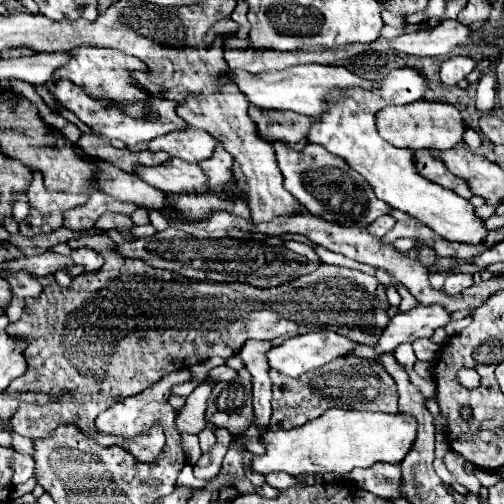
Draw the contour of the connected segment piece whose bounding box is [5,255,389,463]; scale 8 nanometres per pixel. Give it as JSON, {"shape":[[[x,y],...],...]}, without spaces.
{"shape":[[[113,255],[105,259],[105,265],[99,271],[77,277],[69,289],[51,283],[43,287],[43,293],[37,299],[27,297],[19,321],[7,325],[5,329],[7,333],[27,335],[29,341],[29,347],[25,351],[27,373],[9,385],[7,395],[25,393],[25,391],[45,391],[55,395],[63,387],[71,389],[71,393],[63,395],[59,401],[47,403],[45,407],[23,403],[23,407],[19,407],[19,411],[11,417],[11,427],[23,437],[39,439],[51,435],[51,431],[59,423],[75,423],[98,445],[125,447],[139,461],[151,463],[165,445],[163,429],[149,429],[147,433],[135,439],[101,435],[97,434],[97,427],[95,427],[97,415],[125,397],[143,393],[147,387],[157,383],[161,377],[173,373],[175,369],[189,367],[193,363],[205,361],[215,355],[225,359],[233,357],[249,339],[271,341],[285,333],[303,335],[309,331],[335,331],[347,335],[349,339],[355,339],[357,343],[375,345],[379,333],[389,323],[387,309],[389,303],[385,297],[385,287],[373,275],[337,267],[337,265],[321,265],[317,271],[309,275],[301,275],[277,287],[259,289],[245,283],[193,281],[193,279],[185,279],[183,275],[175,275],[175,273],[171,275],[169,271],[155,269],[145,261],[133,261],[133,259]]]}

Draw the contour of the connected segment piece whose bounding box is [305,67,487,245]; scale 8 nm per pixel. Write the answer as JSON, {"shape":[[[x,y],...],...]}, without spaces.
{"shape":[[[409,67],[389,71],[383,77],[381,85],[371,91],[361,89],[361,87],[353,87],[347,91],[335,89],[329,93],[327,109],[311,125],[305,141],[317,143],[325,147],[329,153],[345,159],[345,163],[353,171],[363,175],[363,179],[369,183],[369,187],[375,191],[375,195],[383,203],[419,219],[423,225],[433,229],[443,239],[469,243],[469,245],[481,245],[487,241],[487,229],[485,229],[483,219],[477,217],[475,207],[467,199],[455,195],[455,191],[445,189],[421,177],[419,171],[415,169],[415,149],[395,147],[377,133],[375,115],[379,109],[387,105],[413,103],[423,97],[425,89],[427,89],[427,79]]]}

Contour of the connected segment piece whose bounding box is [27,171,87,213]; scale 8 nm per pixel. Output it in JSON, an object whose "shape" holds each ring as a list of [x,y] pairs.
{"shape":[[[33,171],[33,181],[27,189],[29,193],[29,201],[31,207],[41,211],[41,213],[55,213],[55,211],[67,211],[79,205],[87,203],[87,195],[79,193],[79,195],[69,195],[69,193],[51,193],[45,189],[43,185],[43,175],[39,171]]]}

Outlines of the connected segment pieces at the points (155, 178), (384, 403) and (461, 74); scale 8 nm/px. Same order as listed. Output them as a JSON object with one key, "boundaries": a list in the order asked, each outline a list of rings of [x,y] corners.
{"boundaries":[[[[171,159],[159,167],[139,167],[137,175],[165,193],[209,193],[207,177],[197,163]]],[[[343,357],[335,359],[315,371],[303,373],[293,379],[275,369],[269,369],[269,377],[273,383],[273,415],[271,429],[291,429],[299,427],[311,419],[317,419],[327,409],[365,409],[365,411],[381,411],[381,413],[399,413],[397,409],[397,391],[395,381],[383,369],[377,359],[357,359]]],[[[451,57],[441,65],[441,83],[443,85],[457,85],[463,81],[475,67],[471,57]]]]}

